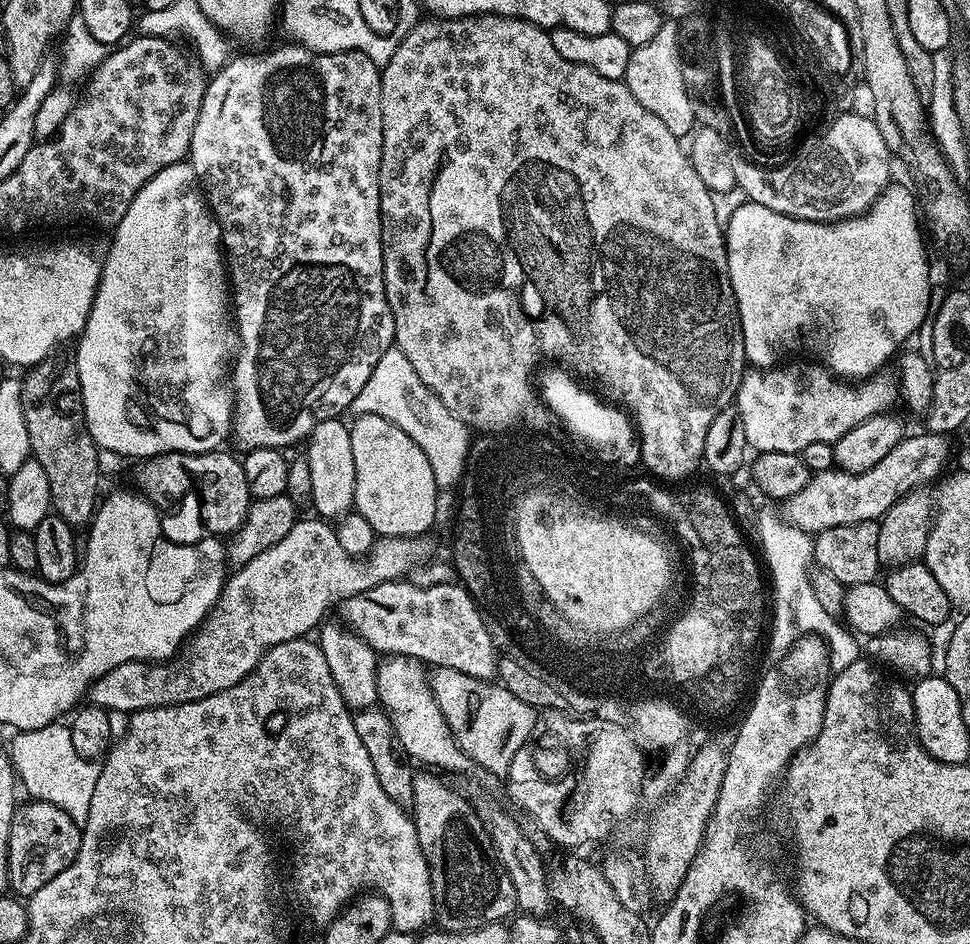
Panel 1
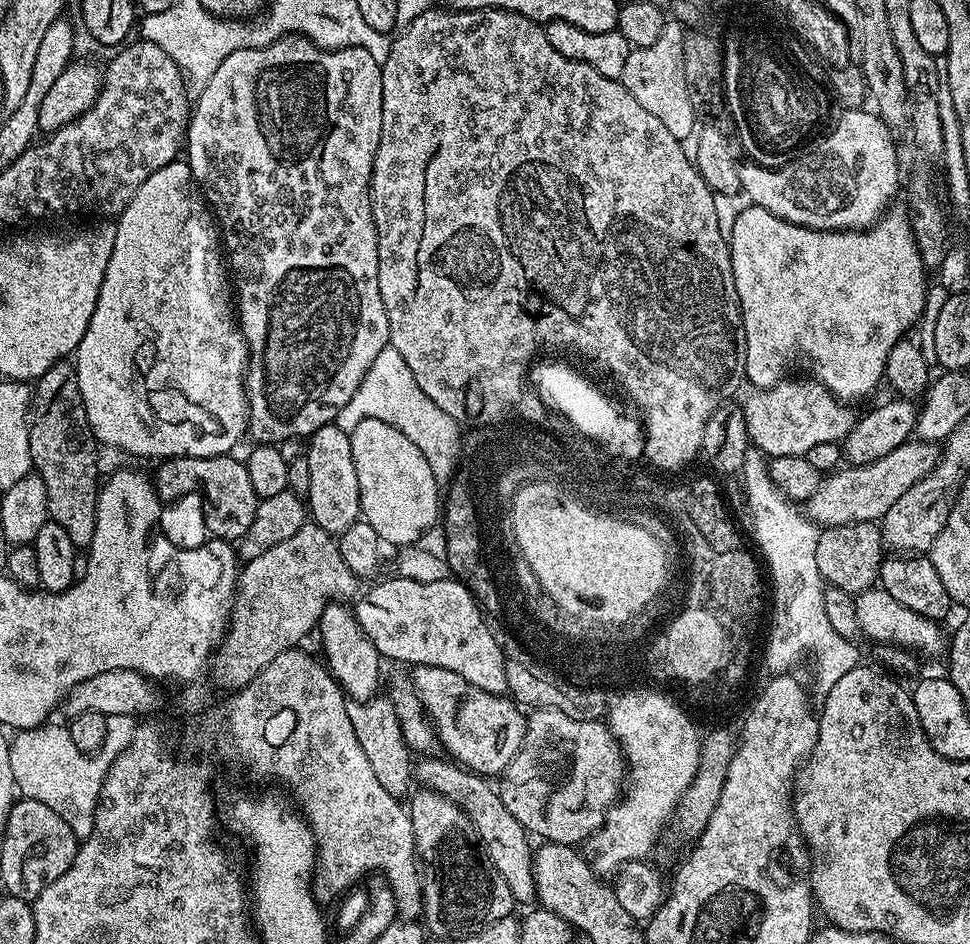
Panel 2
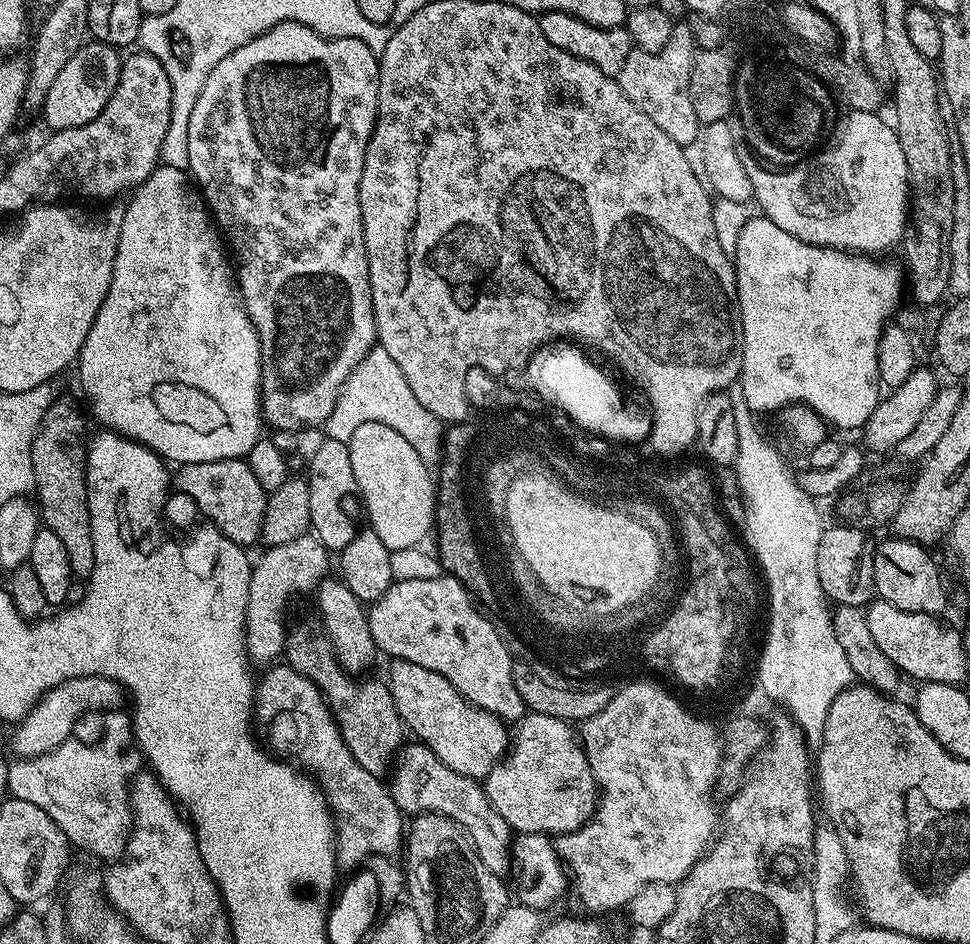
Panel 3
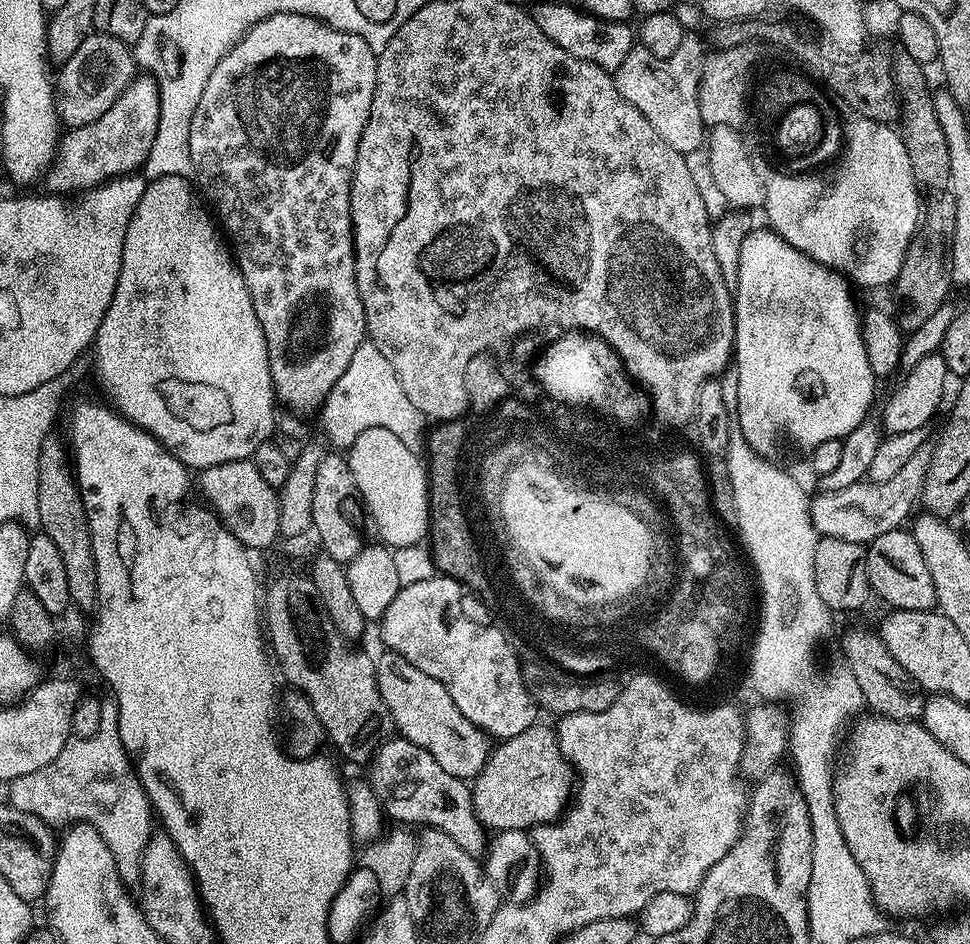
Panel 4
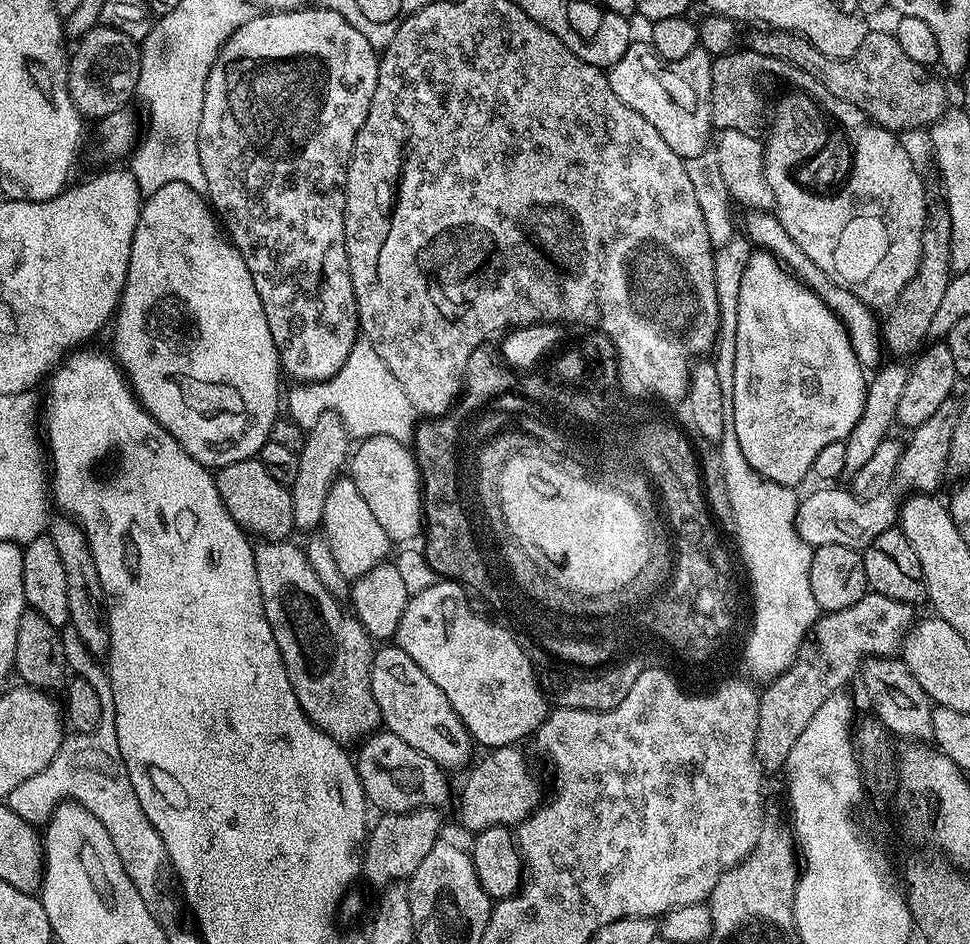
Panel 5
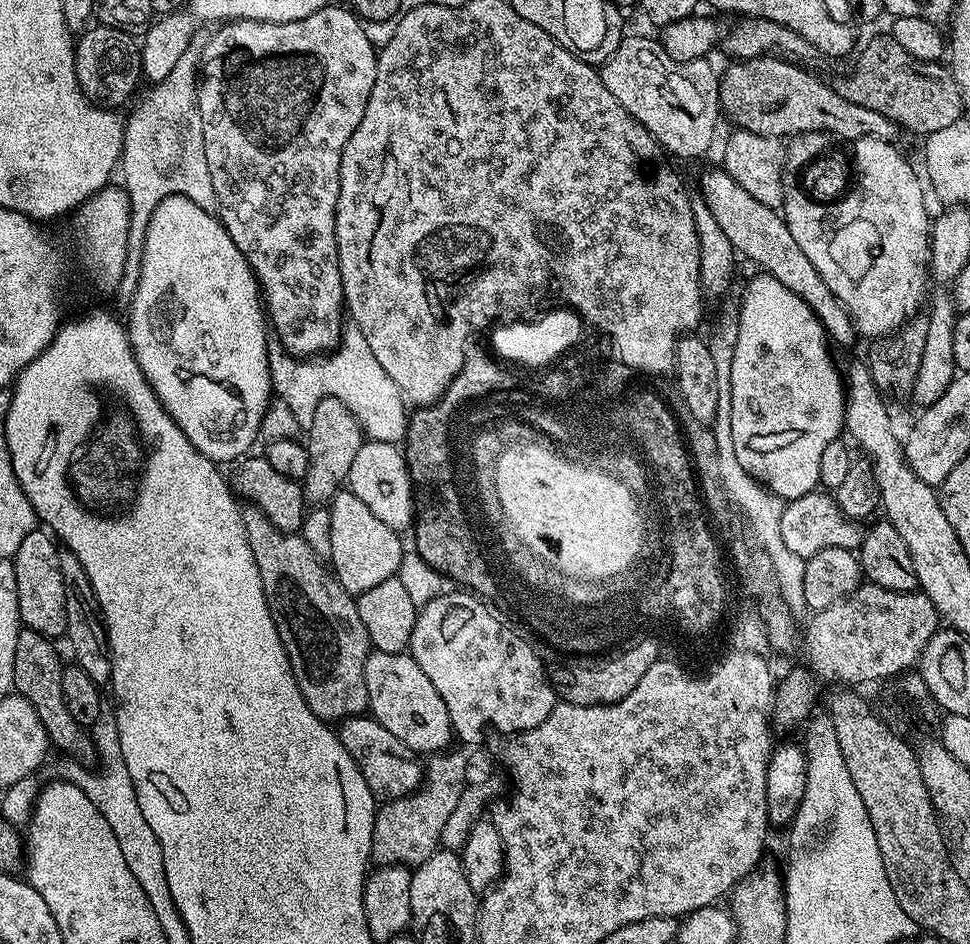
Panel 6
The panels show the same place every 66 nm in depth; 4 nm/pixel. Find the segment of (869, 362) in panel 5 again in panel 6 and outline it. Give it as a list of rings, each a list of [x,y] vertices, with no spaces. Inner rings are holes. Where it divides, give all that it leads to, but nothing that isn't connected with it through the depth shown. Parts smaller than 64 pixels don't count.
[[[720,166],[708,168],[701,174],[698,192],[735,251],[741,257],[744,255],[746,259],[753,260],[760,267],[757,269],[778,278],[778,282],[782,282],[786,290],[798,294],[798,298],[802,298],[802,302],[806,302],[813,314],[820,319],[820,324],[833,345],[857,339],[856,327],[848,317],[847,310],[842,302],[838,302],[838,298],[834,298],[834,294],[830,294],[830,286],[826,286],[818,270],[814,270],[814,262],[810,262],[810,258],[802,254],[798,242],[794,242],[794,234],[790,234],[783,215],[777,209],[762,206],[758,198],[752,197],[747,190],[742,190],[742,186],[738,186],[738,182],[734,182],[734,178],[730,178],[730,174]]]

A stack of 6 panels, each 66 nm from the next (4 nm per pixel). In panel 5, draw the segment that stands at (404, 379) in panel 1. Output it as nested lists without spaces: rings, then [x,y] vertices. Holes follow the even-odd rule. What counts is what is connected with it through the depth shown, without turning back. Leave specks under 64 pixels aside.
[[[363,338],[357,339],[350,350],[346,362],[340,370],[328,380],[319,384],[301,383],[296,388],[287,389],[286,412],[293,421],[304,430],[315,422],[316,417],[329,410],[350,420],[350,436],[353,441],[359,442],[371,436],[389,436],[398,442],[411,445],[412,435],[416,432],[418,414],[414,406],[410,406],[410,398],[398,386],[398,378],[386,370],[386,362],[378,358],[374,346]]]

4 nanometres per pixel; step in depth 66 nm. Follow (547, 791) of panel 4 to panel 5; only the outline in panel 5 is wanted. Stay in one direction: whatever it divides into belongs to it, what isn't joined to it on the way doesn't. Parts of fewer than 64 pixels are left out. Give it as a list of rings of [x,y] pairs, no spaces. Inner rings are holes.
[[[516,746],[493,748],[484,754],[488,756],[471,765],[472,773],[465,778],[460,792],[460,824],[469,834],[481,832],[491,824],[518,825],[541,803],[542,795],[532,781],[532,772],[520,750]]]

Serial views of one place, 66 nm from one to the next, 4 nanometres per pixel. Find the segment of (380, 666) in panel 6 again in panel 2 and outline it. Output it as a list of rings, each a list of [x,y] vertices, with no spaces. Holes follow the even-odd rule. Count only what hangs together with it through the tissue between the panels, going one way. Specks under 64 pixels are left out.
[[[420,666],[413,672],[416,672],[412,676],[413,681],[411,680],[414,691],[424,704],[424,710],[435,727],[442,748],[452,752],[448,753],[451,759],[459,762],[469,772],[478,772],[485,778],[499,777],[507,769],[509,763],[515,760],[516,753],[520,751],[522,738],[528,729],[528,722],[521,705],[507,695],[487,692],[466,682],[466,678],[462,678],[462,674],[454,674],[454,670]]]

